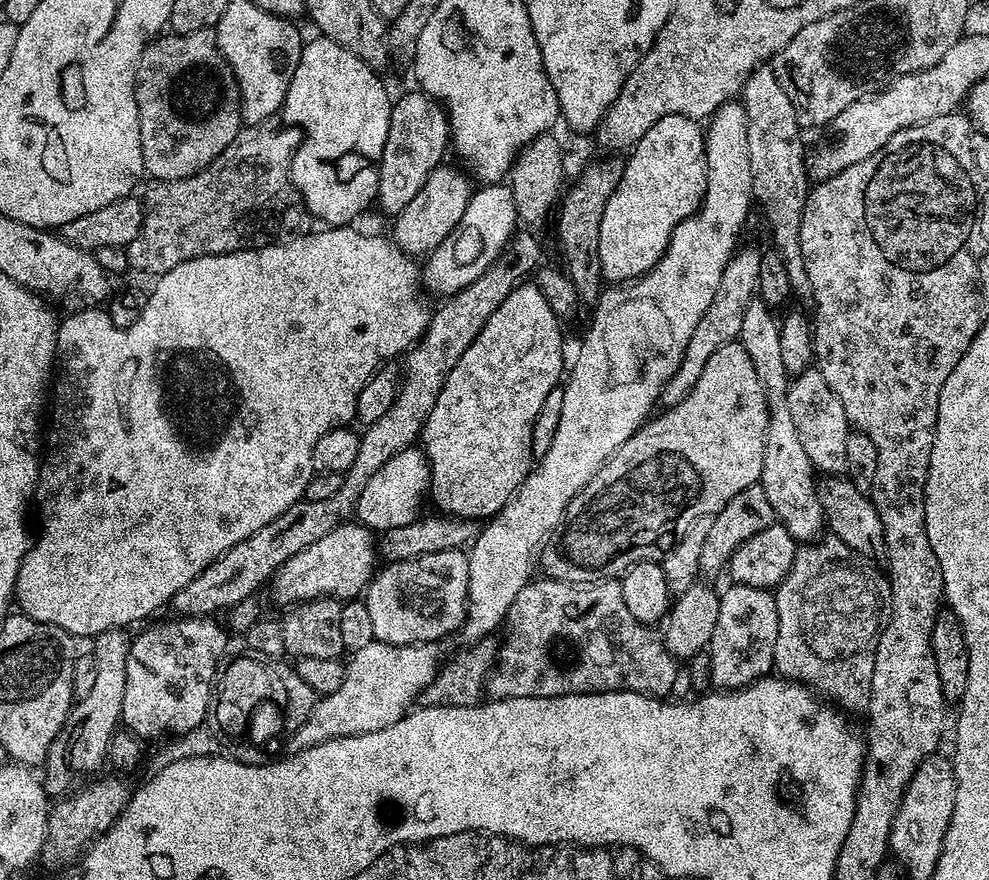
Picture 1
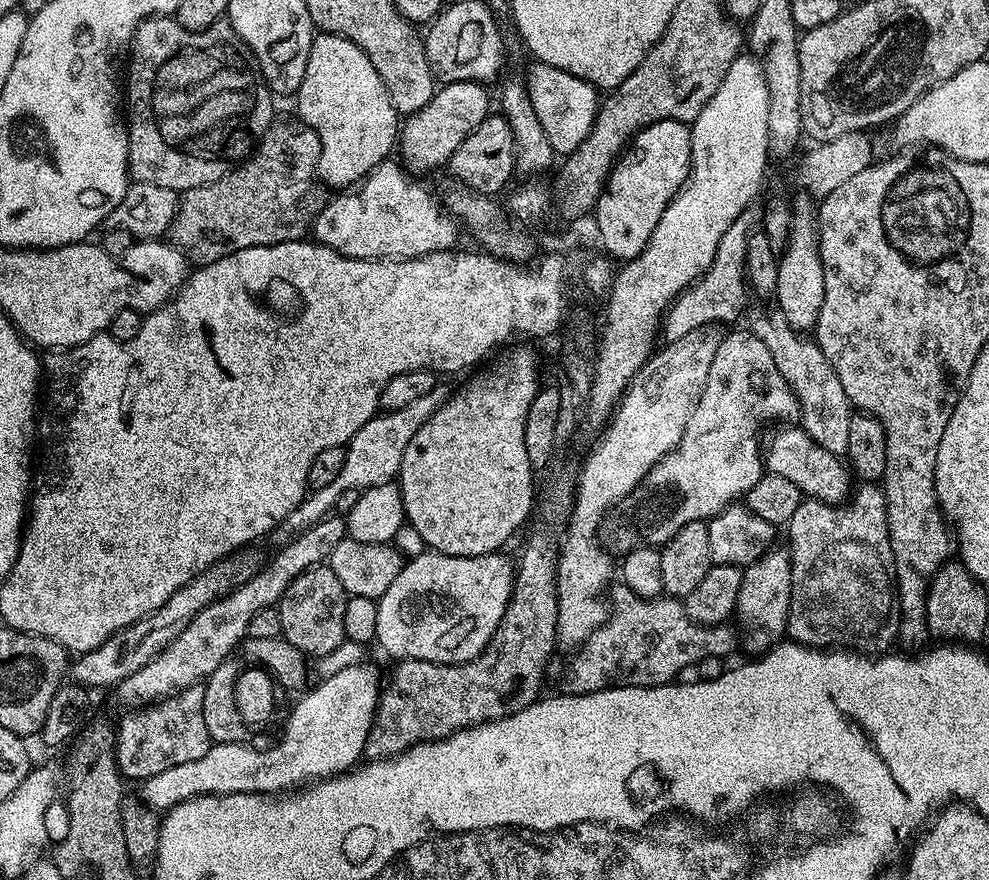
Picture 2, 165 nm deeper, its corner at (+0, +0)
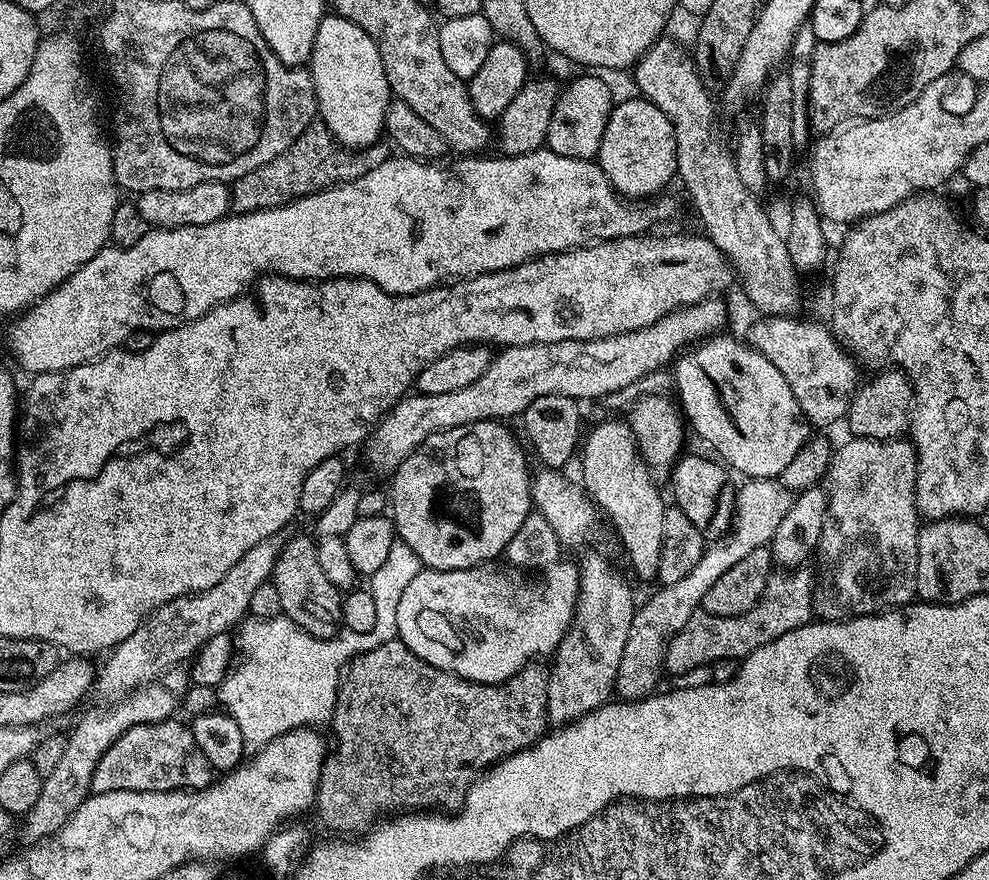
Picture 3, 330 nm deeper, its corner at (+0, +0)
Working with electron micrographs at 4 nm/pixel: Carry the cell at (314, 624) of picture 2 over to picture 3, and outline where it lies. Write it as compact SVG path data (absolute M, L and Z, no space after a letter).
M311 535L288 536L282 550L274 562L274 570L270 581L277 587L281 613L292 623L298 625L303 632L314 638L330 638L336 635L341 627L340 601L341 589L326 578L325 572L318 566L316 558L316 540Z

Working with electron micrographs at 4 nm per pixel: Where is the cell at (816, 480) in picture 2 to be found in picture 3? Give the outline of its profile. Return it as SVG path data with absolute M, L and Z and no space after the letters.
M713 334L676 357L675 395L682 415L691 431L693 428L699 439L710 442L717 457L733 473L741 472L741 477L754 480L779 478L782 470L790 466L794 454L798 454L798 450L802 450L807 442L810 435L809 421L804 419L804 414L800 411L798 398L794 398L794 390L790 390L790 382L782 378L782 370L778 370L778 366L774 366L770 358L754 350L743 339L735 340L732 336L724 335Z

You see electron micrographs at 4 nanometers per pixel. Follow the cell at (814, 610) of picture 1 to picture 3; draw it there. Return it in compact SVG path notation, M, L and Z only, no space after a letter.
M848 438L848 441L846 441L846 442L845 442L845 444L844 444L844 445L842 445L842 446L841 446L841 448L840 448L840 445L839 445L839 447L837 447L837 448L836 448L836 449L835 449L835 451L833 451L833 454L832 454L832 461L831 461L831 462L830 462L830 466L829 466L829 467L828 467L828 475L827 475L827 477L826 477L826 491L827 491L827 494L828 494L828 517L826 517L826 519L824 519L824 525L823 525L823 526L822 526L822 534L821 534L821 535L820 535L820 547L819 547L819 549L818 549L818 560L819 560L819 556L820 556L820 576L819 576L819 572L818 572L818 579L817 579L817 580L816 580L816 581L815 581L815 584L814 584L814 591L813 591L813 593L812 593L812 611L813 611L813 613L815 613L815 615L816 615L816 616L817 616L817 617L819 617L819 619L820 619L820 620L853 620L853 619L854 619L854 618L858 618L858 617L859 617L859 616L873 616L873 615L874 615L874 614L878 614L878 613L879 613L879 612L886 612L886 611L888 611L888 609L889 609L889 608L902 608L902 607L904 607L904 605L905 605L905 604L910 604L910 603L913 603L913 601L915 601L915 600L916 600L916 599L917 599L917 595L916 595L916 579L917 579L917 578L918 578L918 538L919 538L919 537L920 537L920 530L921 530L921 527L922 527L922 520L921 520L921 517L920 517L920 516L919 516L919 515L918 515L918 513L917 513L917 510L916 510L916 473L917 473L917 471L918 471L918 461L917 461L917 459L916 459L916 450L915 450L915 448L913 448L913 447L912 447L912 441L911 441L911 439L908 439L908 438L897 438L897 439L895 439L895 440L862 440L862 439L859 439L859 438Z

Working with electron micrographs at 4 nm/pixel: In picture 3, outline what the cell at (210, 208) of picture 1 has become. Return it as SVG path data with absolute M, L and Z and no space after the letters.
M313 122L278 158L235 180L230 188L230 201L237 213L261 212L288 204L310 192L324 192L338 184L349 184L362 178L362 174L370 174L370 170L378 170L382 162L389 160L387 147L387 143L377 142L369 148L349 150L336 143L323 122Z

